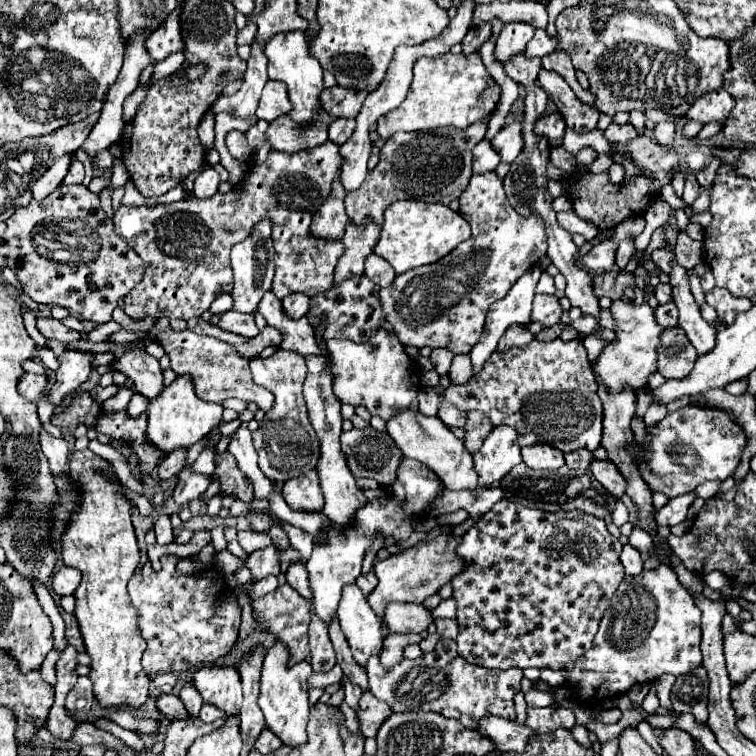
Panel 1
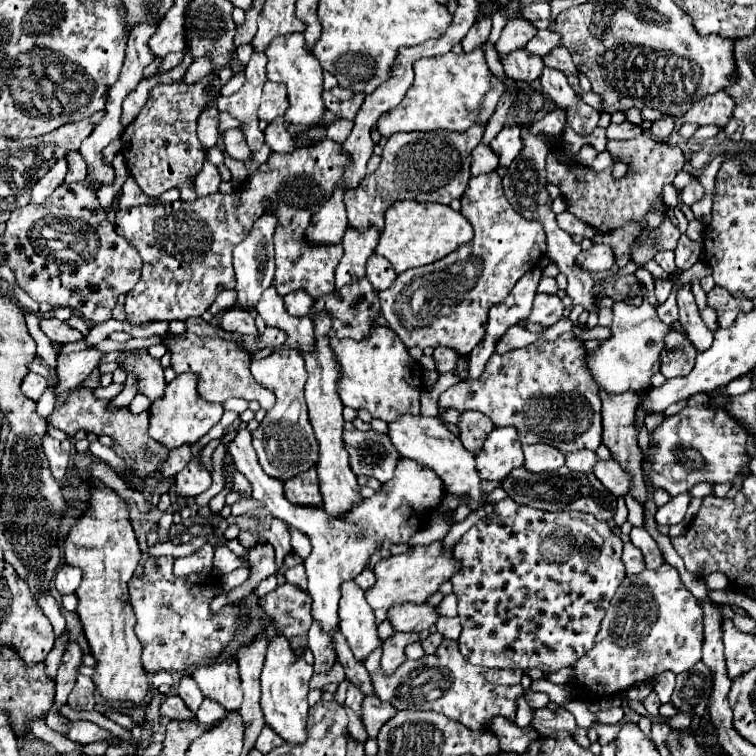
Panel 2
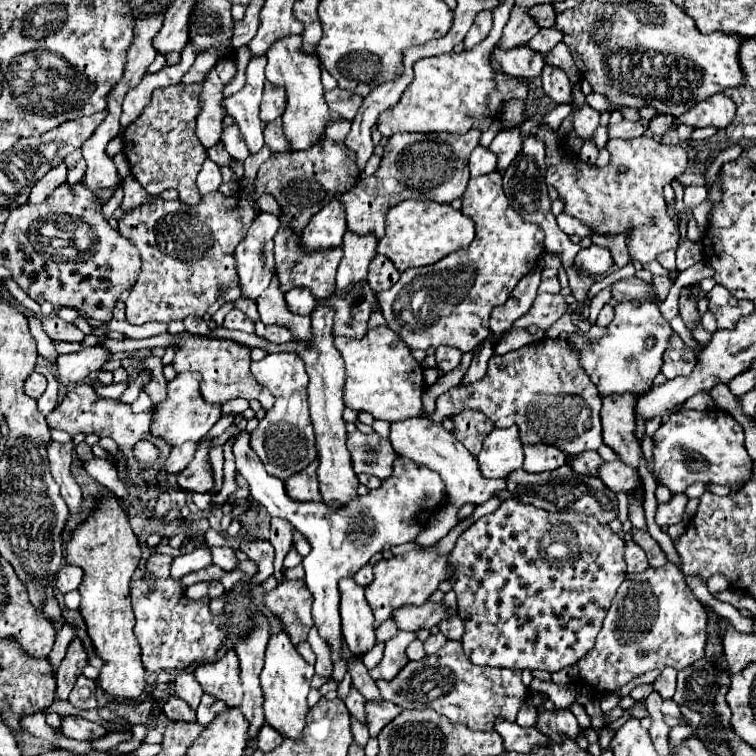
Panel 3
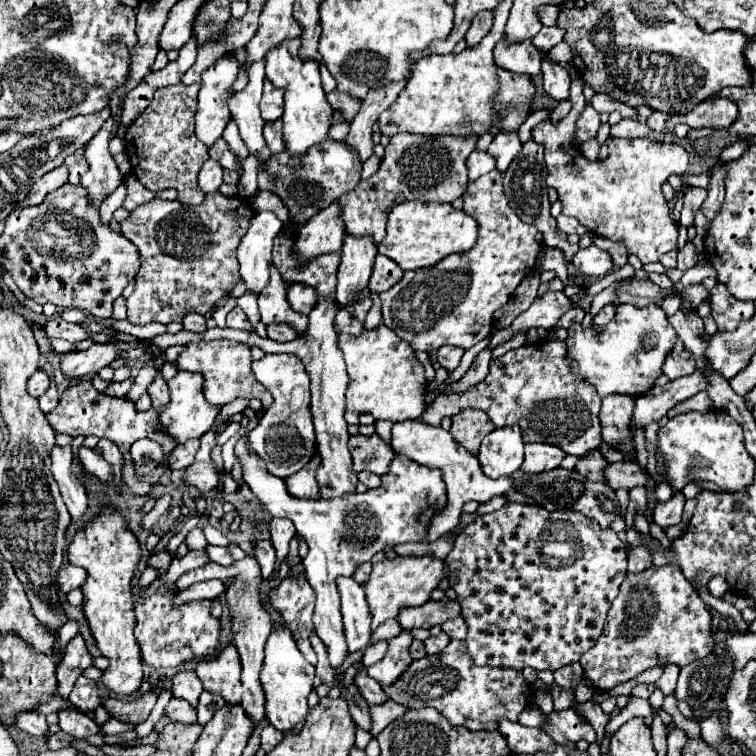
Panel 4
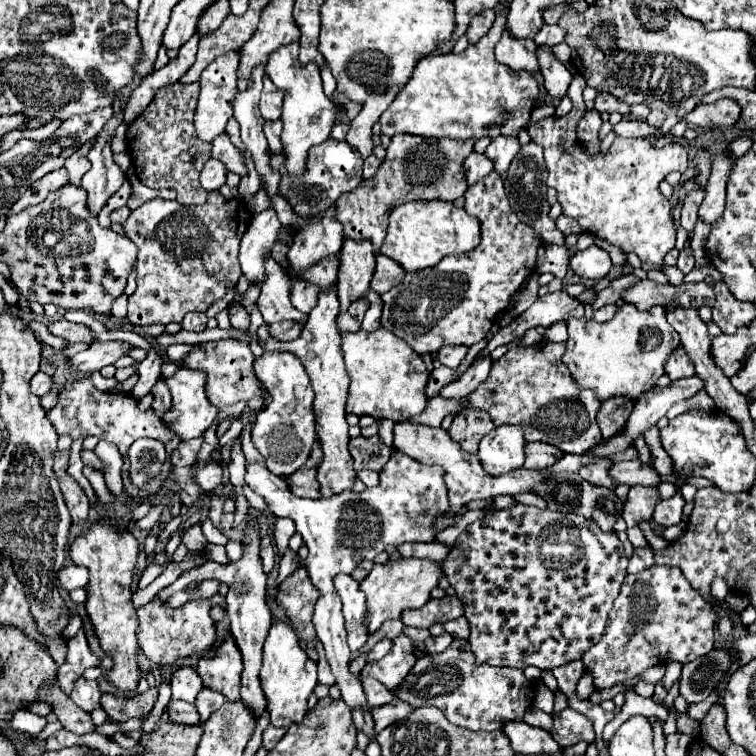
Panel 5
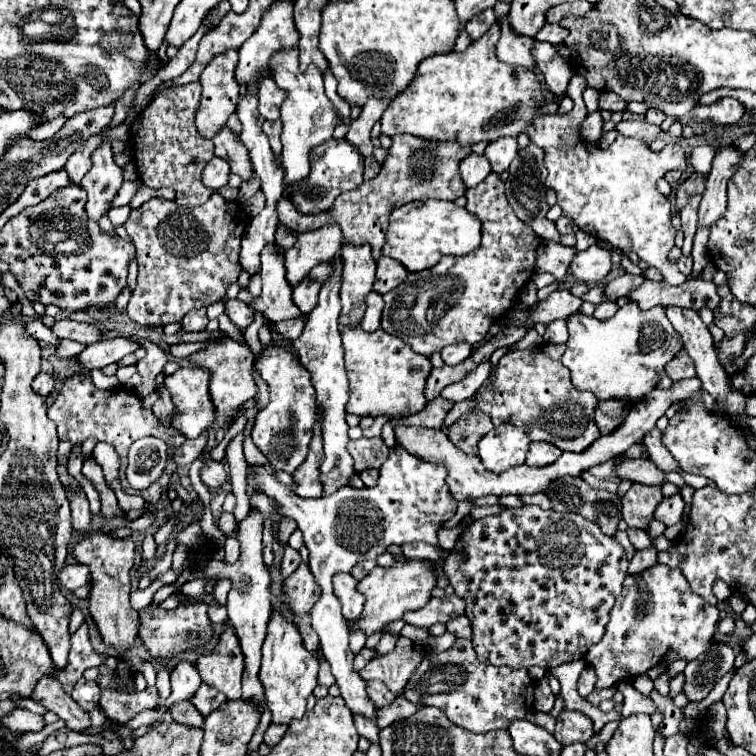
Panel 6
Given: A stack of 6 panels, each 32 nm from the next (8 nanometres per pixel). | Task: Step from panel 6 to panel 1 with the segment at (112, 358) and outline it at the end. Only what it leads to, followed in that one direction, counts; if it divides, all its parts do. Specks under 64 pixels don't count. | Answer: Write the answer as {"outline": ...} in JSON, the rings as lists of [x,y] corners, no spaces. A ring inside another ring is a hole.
{"outline":[[[64,352],[62,356],[58,356],[60,366],[56,372],[56,382],[50,388],[50,398],[54,404],[60,404],[64,396],[78,390],[78,386],[92,372],[94,358],[94,352]]]}

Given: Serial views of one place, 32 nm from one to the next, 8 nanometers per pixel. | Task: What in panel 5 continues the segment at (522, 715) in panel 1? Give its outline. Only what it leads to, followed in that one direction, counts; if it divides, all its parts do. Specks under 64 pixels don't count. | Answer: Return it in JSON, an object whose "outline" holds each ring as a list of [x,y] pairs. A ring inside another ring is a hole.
{"outline":[[[535,708],[528,709],[524,713],[522,721],[530,724],[531,726],[540,727],[547,731],[550,731],[553,726],[552,716]]]}

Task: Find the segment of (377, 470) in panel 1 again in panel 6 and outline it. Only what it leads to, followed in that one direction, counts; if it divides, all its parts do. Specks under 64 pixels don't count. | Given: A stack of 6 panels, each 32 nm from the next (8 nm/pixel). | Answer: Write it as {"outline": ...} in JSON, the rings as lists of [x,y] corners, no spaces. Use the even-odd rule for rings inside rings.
{"outline":[[[360,438],[348,442],[348,452],[354,458],[354,470],[362,472],[366,468],[380,468],[388,458],[388,446],[382,438]]]}

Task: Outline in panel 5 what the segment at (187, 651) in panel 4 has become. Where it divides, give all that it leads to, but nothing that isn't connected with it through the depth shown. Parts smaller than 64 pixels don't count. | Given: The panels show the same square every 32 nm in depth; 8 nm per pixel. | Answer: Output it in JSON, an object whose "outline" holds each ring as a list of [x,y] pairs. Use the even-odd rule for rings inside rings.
{"outline":[[[154,598],[146,606],[138,608],[138,644],[142,646],[144,654],[150,658],[152,664],[156,666],[172,666],[180,656],[190,656],[190,654],[202,654],[204,650],[210,648],[216,640],[216,628],[214,620],[208,614],[210,610],[210,600],[192,600],[176,610],[170,610],[164,606],[164,600]]]}

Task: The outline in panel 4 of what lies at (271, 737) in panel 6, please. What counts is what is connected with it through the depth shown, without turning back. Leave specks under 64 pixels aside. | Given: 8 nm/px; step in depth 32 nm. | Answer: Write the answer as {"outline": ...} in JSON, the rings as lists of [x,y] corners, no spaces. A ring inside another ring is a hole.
{"outline":[[[268,724],[268,726],[262,730],[262,744],[260,744],[260,748],[264,748],[266,752],[270,752],[282,738],[284,738],[284,732],[282,732],[282,730],[276,730],[274,726]]]}

